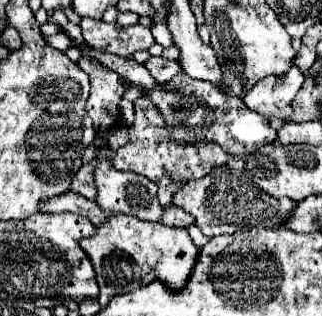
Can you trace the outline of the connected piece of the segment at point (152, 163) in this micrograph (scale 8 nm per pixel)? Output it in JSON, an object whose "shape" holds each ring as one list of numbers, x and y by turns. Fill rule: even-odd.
{"shape":[[140,96,134,100,134,112,136,112,134,122,128,126,128,134,126,134,128,142,122,148,111,151,110,164,116,170,136,172,158,184,158,198,162,206,174,204,172,196,180,190,182,184,194,178,202,178,210,174,212,168,224,166,228,162,230,156,226,156,226,150,214,146,212,142,196,142,192,146,174,142,174,138,170,138,170,132,166,130,166,120,162,118,160,110,154,104,150,104,148,96]]}

